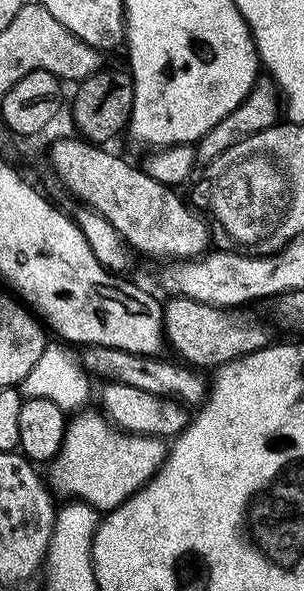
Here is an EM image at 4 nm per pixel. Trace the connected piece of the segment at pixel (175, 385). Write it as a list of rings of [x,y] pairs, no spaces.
[[[91,347],[86,357],[82,356],[80,363],[91,377],[103,376],[106,382],[123,384],[124,386],[136,386],[136,390],[144,390],[148,394],[156,394],[167,400],[176,400],[183,406],[198,406],[205,401],[208,395],[208,380],[201,371],[183,363],[162,360],[158,356],[141,356],[140,354],[128,354],[119,348]]]

